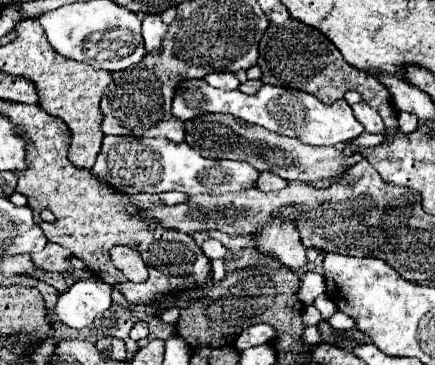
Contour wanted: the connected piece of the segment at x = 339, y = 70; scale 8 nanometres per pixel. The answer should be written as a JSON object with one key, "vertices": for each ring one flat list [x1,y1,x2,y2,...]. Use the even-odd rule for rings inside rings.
{"vertices":[[288,19,284,25,270,25,260,41,258,67,262,69,262,83,312,93,326,105,332,105,334,101,342,99,346,91,358,91,364,101,380,113,386,129,398,127,398,111,392,107,390,93,386,91,386,87,376,77,346,63,334,43,330,43,314,27,308,27,294,19]]}

